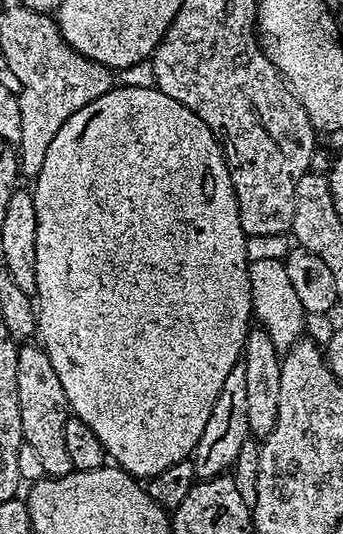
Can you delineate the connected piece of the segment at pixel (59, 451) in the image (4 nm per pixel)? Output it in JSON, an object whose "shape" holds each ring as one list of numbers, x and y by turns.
{"shape":[[35,342,24,343,17,354,17,402,21,410,23,442,33,446,44,473,48,476,69,474,73,469,69,462,69,454,65,450,65,422,69,415,65,389,61,386,61,378,57,378,57,370,53,370,53,362,49,362,49,354]]}

